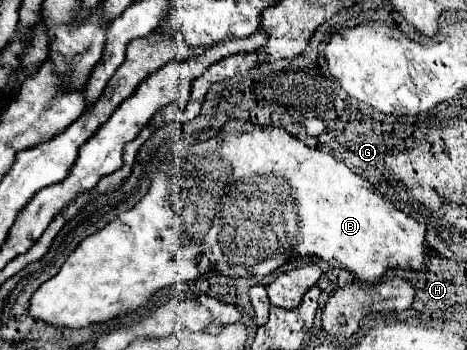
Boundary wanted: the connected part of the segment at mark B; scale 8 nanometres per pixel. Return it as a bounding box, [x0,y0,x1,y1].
[29,119,425,327]

